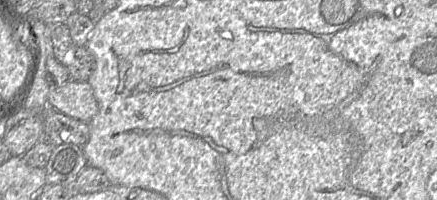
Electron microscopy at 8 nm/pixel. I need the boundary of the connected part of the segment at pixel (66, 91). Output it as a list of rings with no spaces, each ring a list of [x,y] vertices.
[[[72,79],[58,88],[50,88],[48,106],[86,123],[98,112],[98,103],[89,82]]]

